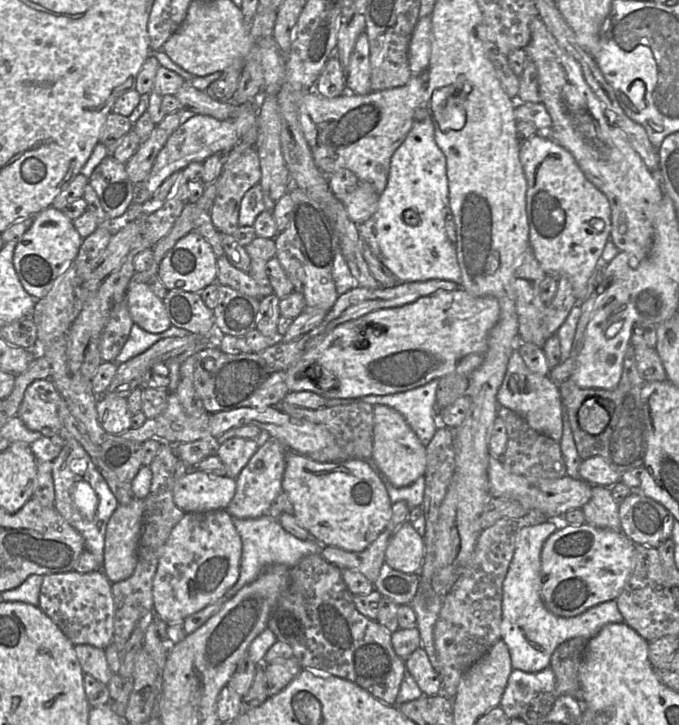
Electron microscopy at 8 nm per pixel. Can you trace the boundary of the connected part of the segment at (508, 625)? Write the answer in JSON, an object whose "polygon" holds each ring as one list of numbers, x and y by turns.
{"polygon":[[563,519,547,520,541,524,520,527,516,548,503,582,501,639,506,643,513,670,536,673,550,666,555,649,564,641,582,637,589,640,603,626,624,622,617,601,596,605,574,617,552,613,541,597,541,552,545,541,564,523]]}

